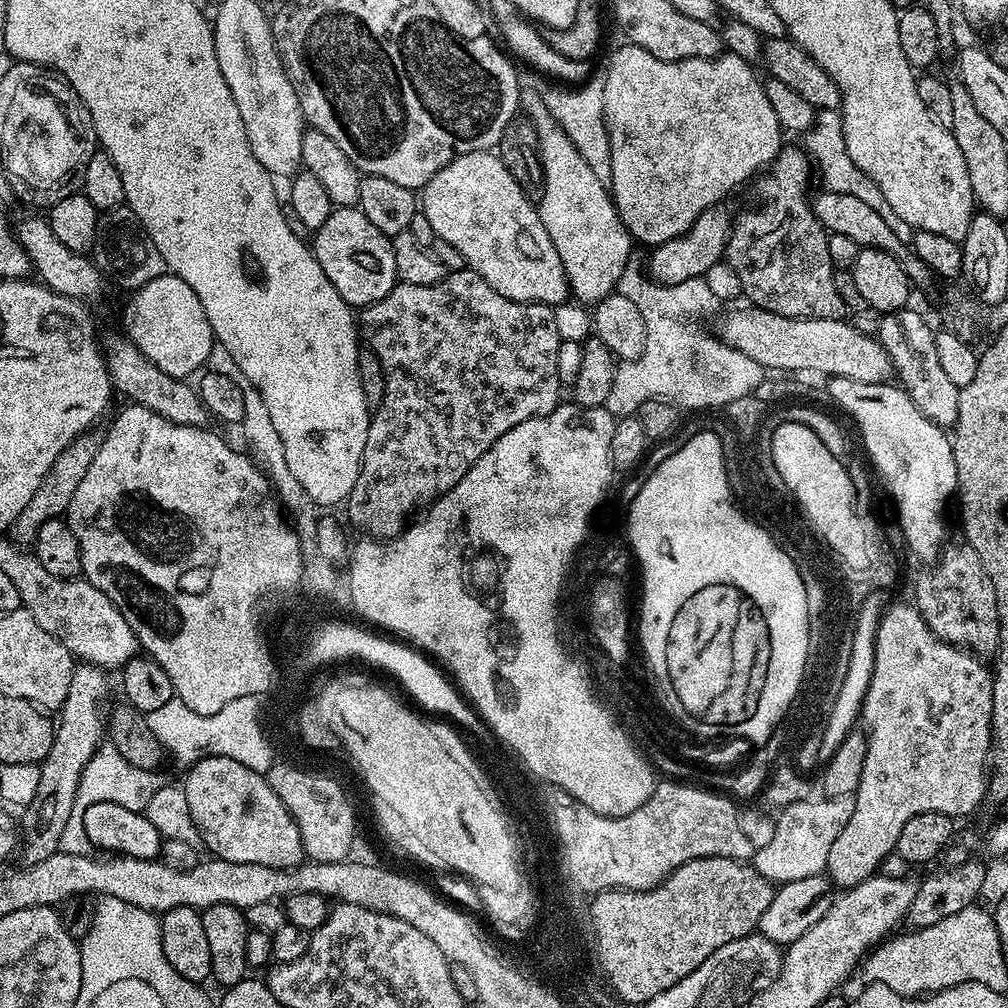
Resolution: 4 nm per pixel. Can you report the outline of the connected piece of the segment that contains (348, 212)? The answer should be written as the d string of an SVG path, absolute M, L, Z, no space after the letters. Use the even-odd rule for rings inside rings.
M359 206L355 208L333 207L330 218L315 229L316 241L310 247L318 258L318 266L326 270L326 278L334 282L334 290L342 294L342 298L353 309L363 310L368 305L386 298L390 290L398 283L394 266L394 250L391 239L362 214Z

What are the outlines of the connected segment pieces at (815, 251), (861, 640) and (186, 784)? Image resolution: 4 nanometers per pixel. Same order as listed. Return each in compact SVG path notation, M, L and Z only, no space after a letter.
M781 147L767 171L755 181L756 188L760 191L760 208L744 212L741 216L739 213L735 217L732 232L728 235L726 263L732 267L734 274L738 274L741 293L745 297L748 295L755 307L790 318L838 320L845 315L846 309L842 298L838 298L834 290L834 269L828 249L830 234L822 222L818 222L810 203L808 179L812 174L814 176L814 168L808 152L800 148Z
M888 590L873 592L862 604L857 616L857 624L854 630L851 658L848 670L839 690L838 701L835 702L835 710L831 712L827 726L824 727L822 744L818 752L820 763L825 764L833 756L834 750L842 743L848 733L853 729L856 714L863 705L865 692L869 686L869 680L873 674L873 649L876 648L877 626L884 614L884 609L891 603L891 593Z
M204 756L185 772L188 773L184 776L182 789L190 817L200 831L203 847L209 848L212 851L209 853L215 859L270 868L297 868L299 864L305 863L306 857L298 826L278 798L278 794L270 790L267 779L261 773L242 766L242 762L234 762L234 758L225 756Z

